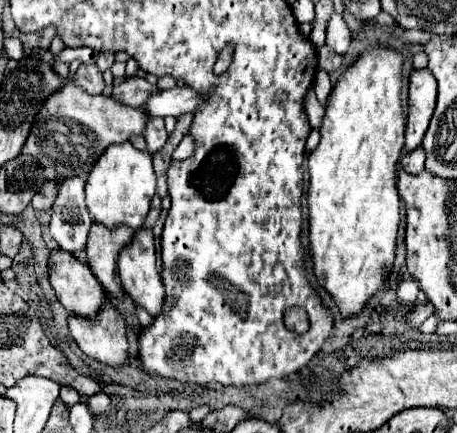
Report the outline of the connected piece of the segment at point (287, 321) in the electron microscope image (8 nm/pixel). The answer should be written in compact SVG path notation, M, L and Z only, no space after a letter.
M290 307L284 313L284 325L294 333L306 333L308 331L308 315L302 307Z

